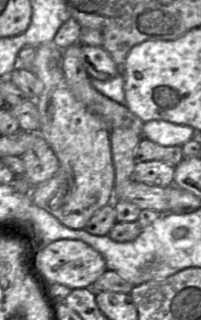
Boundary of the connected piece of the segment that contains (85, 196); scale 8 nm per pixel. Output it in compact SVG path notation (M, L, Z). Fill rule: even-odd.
M53 42L36 48L31 71L42 81L44 89L36 100L40 115L40 134L47 141L59 160L59 169L50 179L33 186L32 202L46 210L60 223L71 229L85 229L91 217L103 206L113 204L115 167L111 152L111 128L106 121L85 108L72 94L62 67L63 51Z

